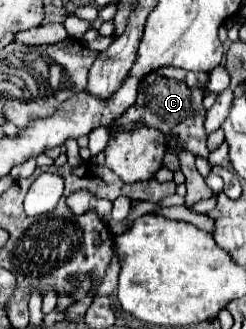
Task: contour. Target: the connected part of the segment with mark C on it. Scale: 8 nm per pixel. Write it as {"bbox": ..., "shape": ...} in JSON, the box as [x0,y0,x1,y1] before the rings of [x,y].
{"bbox":[111,69,209,171],"shape":[[[159,69],[155,71],[155,75],[147,75],[147,79],[143,79],[143,83],[139,85],[139,95],[135,105],[129,107],[127,115],[123,115],[123,119],[115,123],[115,127],[111,129],[143,123],[163,131],[167,139],[177,135],[177,153],[167,151],[163,159],[163,165],[169,167],[171,171],[179,171],[179,147],[187,147],[187,151],[191,151],[193,155],[207,157],[209,149],[207,149],[207,135],[203,127],[207,111],[201,105],[203,95],[199,95],[199,87],[203,87],[203,79],[207,79],[207,73],[187,73],[187,81],[177,81],[169,77],[169,69]]]}

